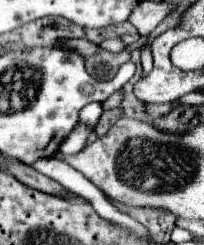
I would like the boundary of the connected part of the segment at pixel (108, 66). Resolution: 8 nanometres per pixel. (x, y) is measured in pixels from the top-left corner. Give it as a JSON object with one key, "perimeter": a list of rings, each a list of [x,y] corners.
{"perimeter":[[[64,39],[58,43],[58,47],[78,51],[86,61],[86,71],[100,81],[112,79],[116,75],[116,67],[130,59],[126,51],[108,53],[108,51],[102,51],[96,43],[90,43],[86,39]]]}

